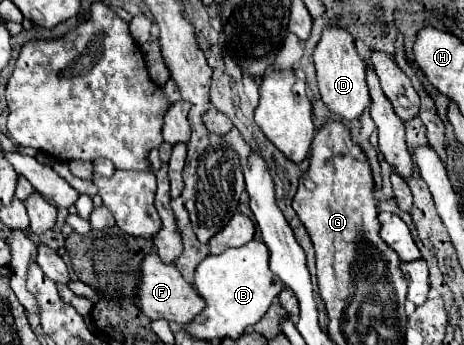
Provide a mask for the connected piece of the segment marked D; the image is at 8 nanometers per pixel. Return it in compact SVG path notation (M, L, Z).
M329 27L323 31L323 37L317 43L313 59L315 59L315 69L317 69L319 93L325 107L347 121L359 119L363 111L371 105L371 97L367 91L367 81L365 81L367 65L355 49L355 39L351 39L351 35L339 27Z

